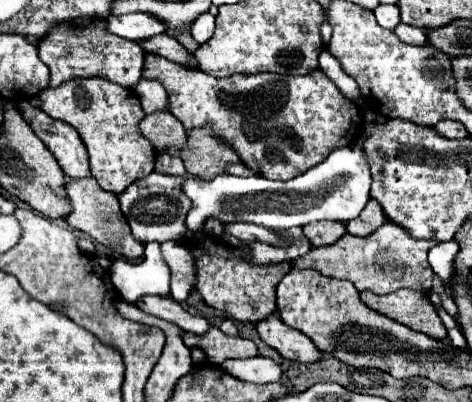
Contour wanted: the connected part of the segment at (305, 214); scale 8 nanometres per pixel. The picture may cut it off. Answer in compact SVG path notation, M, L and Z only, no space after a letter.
M349 145L331 151L319 165L307 169L291 181L235 175L219 175L213 181L187 177L183 189L187 195L193 195L193 209L187 215L187 227L201 229L207 217L217 217L221 223L249 221L275 231L287 231L291 227L303 227L323 219L347 223L359 217L367 205L369 185L369 159L361 145Z

